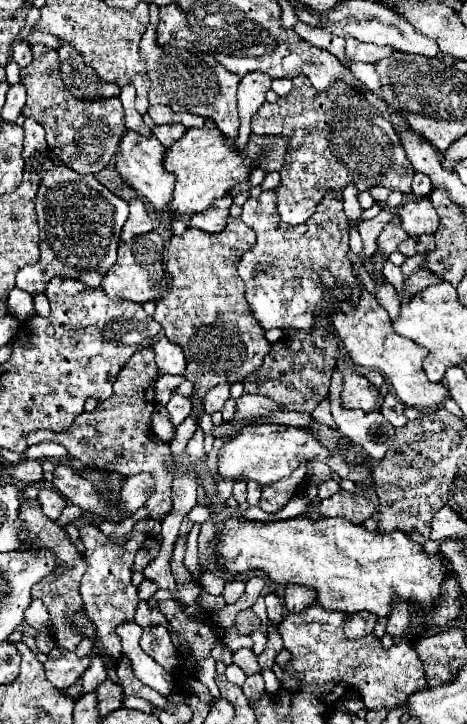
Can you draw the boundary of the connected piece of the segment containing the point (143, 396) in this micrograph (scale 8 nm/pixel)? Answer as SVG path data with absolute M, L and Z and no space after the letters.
M152 348L138 350L128 360L128 364L120 370L114 382L114 394L108 400L98 402L94 412L80 414L80 418L76 418L76 422L64 432L50 432L50 430L32 432L26 440L28 446L44 440L52 440L68 448L68 452L86 466L96 466L98 470L110 470L120 474L140 474L140 472L152 474L156 478L156 486L144 506L150 518L162 520L172 510L170 486L172 486L174 474L172 474L170 446L154 442L150 432L150 416L156 408L156 402L154 402L156 378L158 376L156 376L154 350Z

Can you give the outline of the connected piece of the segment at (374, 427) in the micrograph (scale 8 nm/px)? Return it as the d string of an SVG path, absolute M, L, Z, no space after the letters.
M334 370L330 384L330 404L332 416L338 424L338 430L350 440L360 444L374 460L382 460L392 446L394 426L382 418L380 411L360 412L346 410L340 406L340 378L342 374Z

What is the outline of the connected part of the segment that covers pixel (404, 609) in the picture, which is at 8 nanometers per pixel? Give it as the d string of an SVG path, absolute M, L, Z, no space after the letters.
M394 598L392 600L392 612L388 616L388 626L386 632L392 634L394 638L402 636L410 628L410 618L408 618L408 604L404 598Z

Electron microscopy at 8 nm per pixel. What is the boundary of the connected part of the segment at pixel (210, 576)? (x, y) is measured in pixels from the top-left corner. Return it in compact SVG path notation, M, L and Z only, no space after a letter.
M206 571L202 575L201 585L209 594L220 596L224 589L225 581L213 572Z

